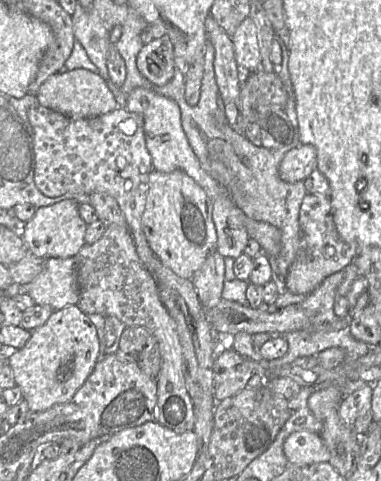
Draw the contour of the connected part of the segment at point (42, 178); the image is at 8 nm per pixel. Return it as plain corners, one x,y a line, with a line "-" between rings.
37,104
28,111
33,128
34,183
47,197
66,193
90,195
104,192
115,199
124,215
135,251
148,270
155,255
145,238
141,217
145,209
152,161
146,148
143,121
125,108
90,117
73,119

